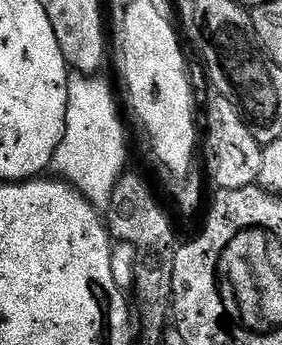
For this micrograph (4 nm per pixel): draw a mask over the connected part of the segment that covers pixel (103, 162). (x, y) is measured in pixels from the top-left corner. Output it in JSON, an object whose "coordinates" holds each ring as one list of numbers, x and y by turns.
{"coordinates":[[76,75,69,80,66,131,62,135,62,143,58,143,58,151,51,164,51,168,56,169,57,178,67,181,90,204,97,207,107,206,118,179,126,172,127,165,124,164,128,161,128,141,124,138,124,125,120,122,120,113,112,98,112,89,102,78,100,75]]}

